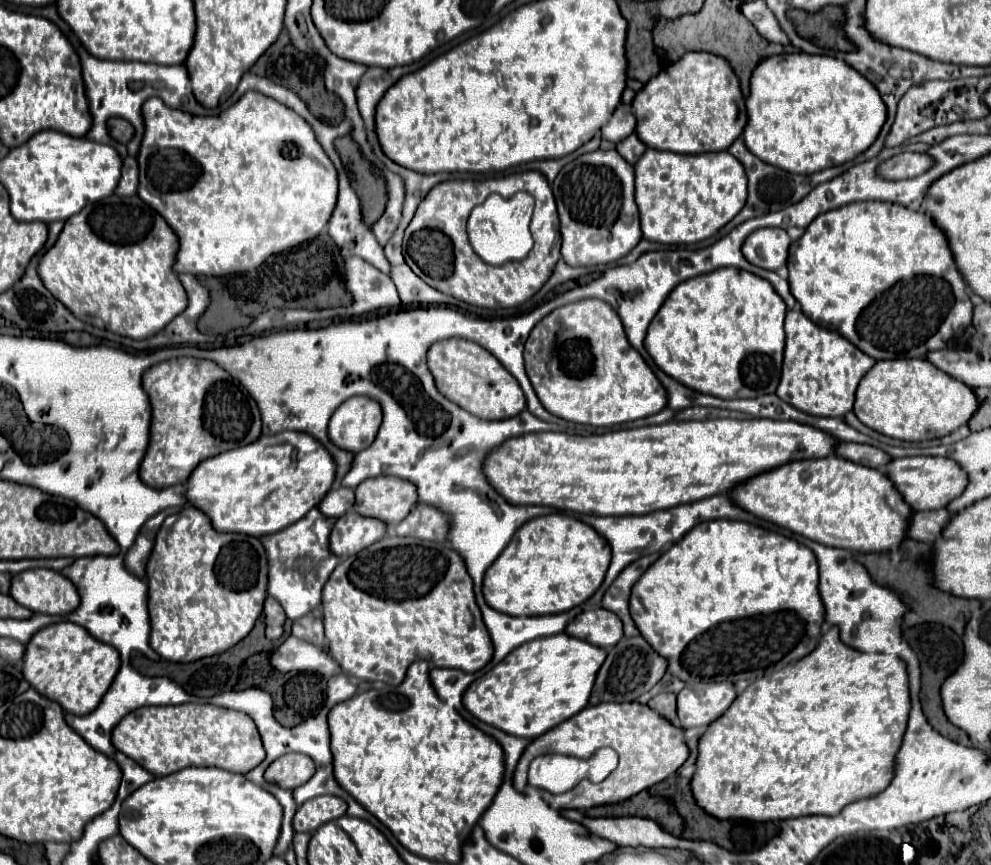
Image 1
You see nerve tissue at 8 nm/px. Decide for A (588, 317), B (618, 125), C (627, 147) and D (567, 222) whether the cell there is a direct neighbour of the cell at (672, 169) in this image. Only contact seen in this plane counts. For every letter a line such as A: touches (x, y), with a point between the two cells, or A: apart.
A: apart
B: apart
C: touches (640, 157)
D: touches (636, 202)

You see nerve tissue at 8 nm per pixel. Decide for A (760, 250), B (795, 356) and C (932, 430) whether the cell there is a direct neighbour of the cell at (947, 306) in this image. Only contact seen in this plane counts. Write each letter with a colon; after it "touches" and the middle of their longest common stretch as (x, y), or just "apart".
A: touches (787, 255)
B: touches (836, 332)
C: touches (888, 359)

